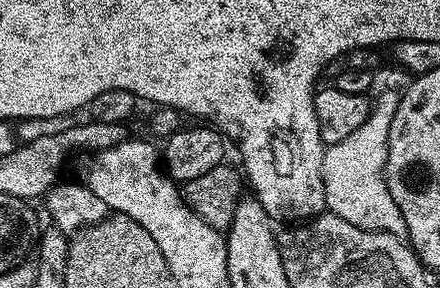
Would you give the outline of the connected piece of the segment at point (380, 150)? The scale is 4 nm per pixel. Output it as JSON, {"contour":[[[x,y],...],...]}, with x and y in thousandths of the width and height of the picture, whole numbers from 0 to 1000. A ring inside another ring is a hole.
{"contour":[[[868,323],[848,354],[836,413],[791,483],[748,507],[732,535],[727,653],[741,667],[741,722],[773,760],[800,774],[800,788],[859,795],[909,826],[923,823],[918,747],[877,660],[877,542],[882,469],[891,455],[891,413],[900,399],[907,326]]]}

